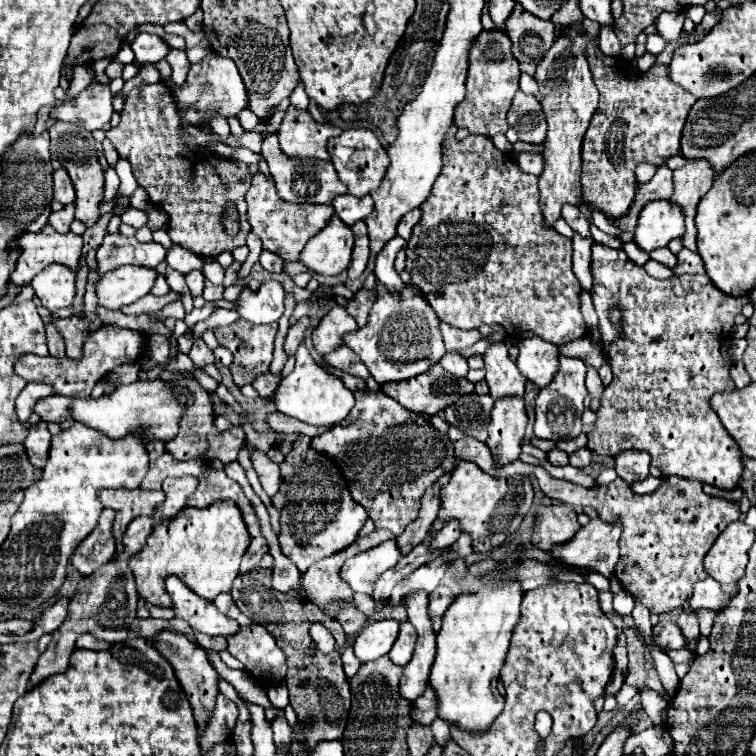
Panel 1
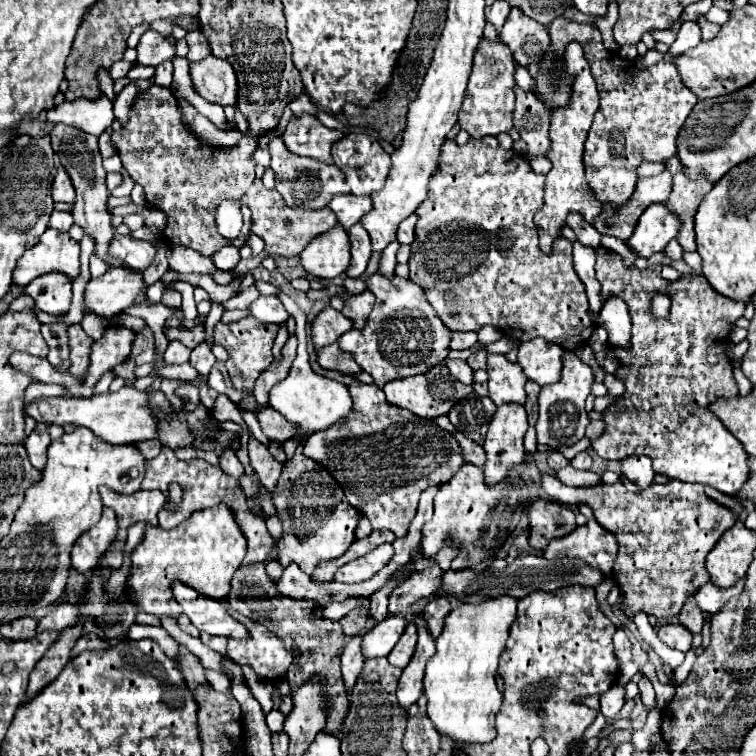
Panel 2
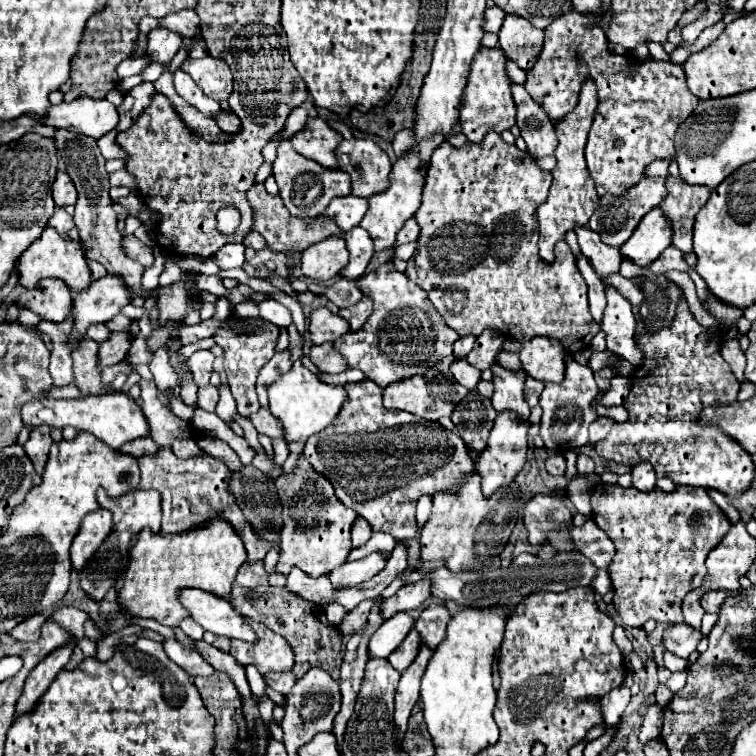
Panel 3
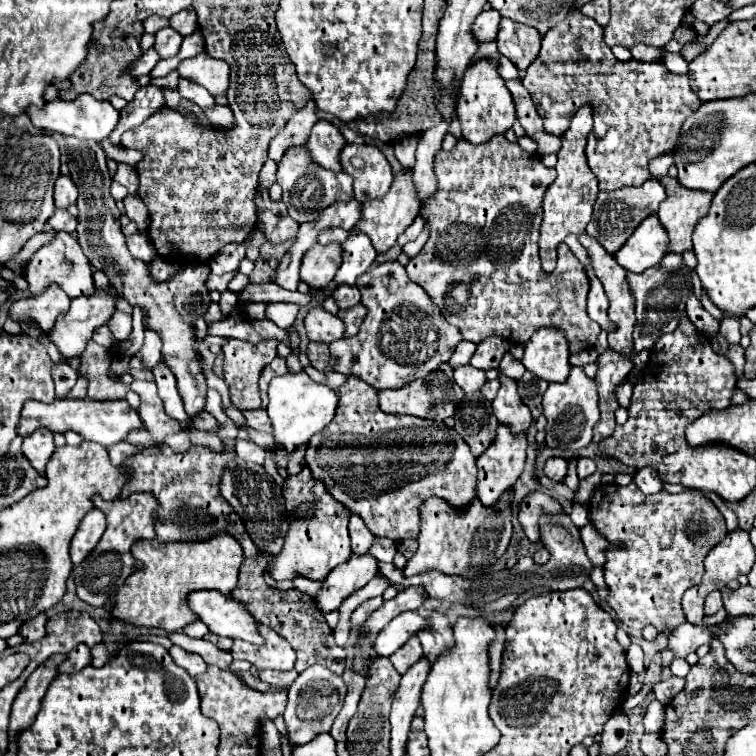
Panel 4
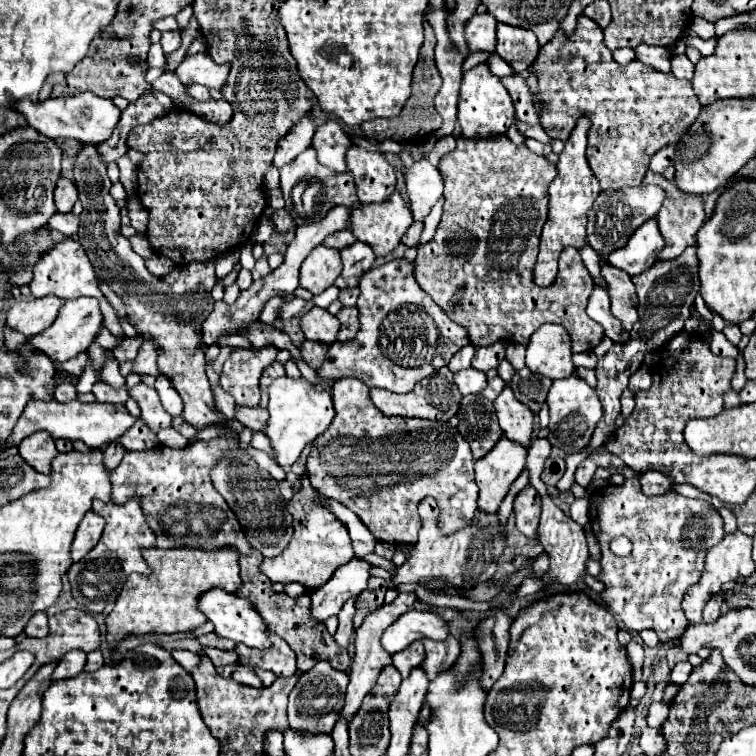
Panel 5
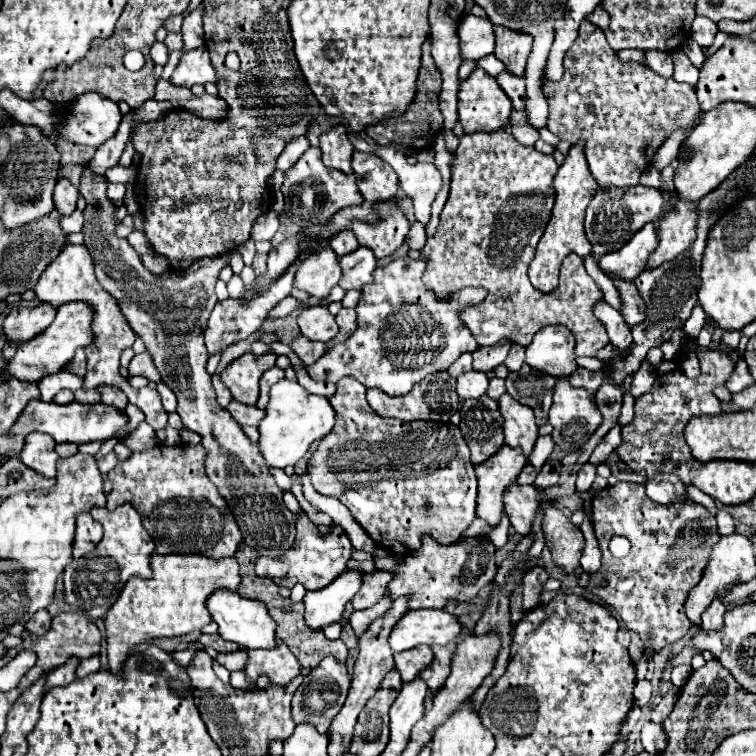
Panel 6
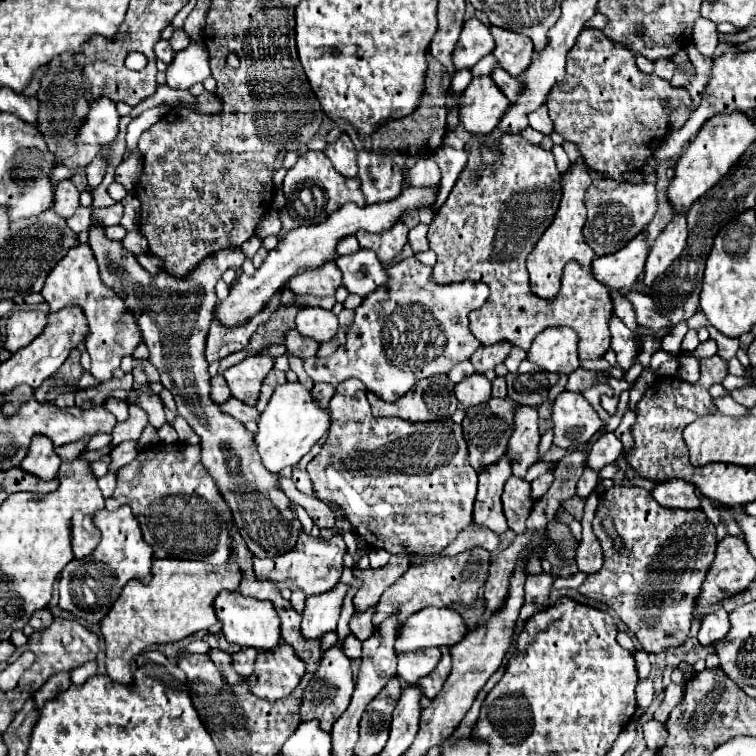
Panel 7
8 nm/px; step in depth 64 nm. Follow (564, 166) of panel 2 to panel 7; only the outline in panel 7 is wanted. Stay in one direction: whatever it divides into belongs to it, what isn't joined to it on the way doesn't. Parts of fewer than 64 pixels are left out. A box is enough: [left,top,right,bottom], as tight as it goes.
[528,158,592,298]

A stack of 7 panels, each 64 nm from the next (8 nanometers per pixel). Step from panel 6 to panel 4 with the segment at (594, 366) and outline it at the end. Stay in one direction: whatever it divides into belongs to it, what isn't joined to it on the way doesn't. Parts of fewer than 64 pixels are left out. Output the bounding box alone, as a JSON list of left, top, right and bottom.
[569,348,599,367]

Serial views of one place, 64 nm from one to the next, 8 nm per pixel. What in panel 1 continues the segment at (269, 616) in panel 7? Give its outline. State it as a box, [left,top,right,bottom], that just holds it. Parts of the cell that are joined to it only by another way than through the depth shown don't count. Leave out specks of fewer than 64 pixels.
[164,576,238,636]

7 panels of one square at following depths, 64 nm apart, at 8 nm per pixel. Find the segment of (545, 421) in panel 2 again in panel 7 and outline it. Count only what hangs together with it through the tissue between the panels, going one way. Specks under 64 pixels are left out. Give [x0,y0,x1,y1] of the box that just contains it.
[552,390,602,448]

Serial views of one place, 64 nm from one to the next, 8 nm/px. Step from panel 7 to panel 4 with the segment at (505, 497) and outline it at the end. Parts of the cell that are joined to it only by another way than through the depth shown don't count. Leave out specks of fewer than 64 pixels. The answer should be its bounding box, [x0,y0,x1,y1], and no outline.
[518,492,566,544]

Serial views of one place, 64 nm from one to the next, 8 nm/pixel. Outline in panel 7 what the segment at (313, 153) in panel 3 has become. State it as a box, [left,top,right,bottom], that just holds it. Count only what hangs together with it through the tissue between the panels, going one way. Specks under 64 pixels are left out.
[324,134,358,178]

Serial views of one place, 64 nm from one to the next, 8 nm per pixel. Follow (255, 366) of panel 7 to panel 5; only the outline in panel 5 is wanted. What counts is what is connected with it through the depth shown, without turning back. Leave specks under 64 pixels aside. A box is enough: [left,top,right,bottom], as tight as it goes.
[220,348,276,406]

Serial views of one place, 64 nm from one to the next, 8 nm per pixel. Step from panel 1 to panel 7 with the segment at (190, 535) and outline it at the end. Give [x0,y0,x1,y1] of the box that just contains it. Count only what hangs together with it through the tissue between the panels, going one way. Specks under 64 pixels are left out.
[102,558,242,684]

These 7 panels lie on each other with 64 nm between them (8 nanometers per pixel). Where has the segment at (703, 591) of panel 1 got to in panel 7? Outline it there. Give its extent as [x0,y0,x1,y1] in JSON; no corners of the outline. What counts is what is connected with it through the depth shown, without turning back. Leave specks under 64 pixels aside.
[698,606,730,646]

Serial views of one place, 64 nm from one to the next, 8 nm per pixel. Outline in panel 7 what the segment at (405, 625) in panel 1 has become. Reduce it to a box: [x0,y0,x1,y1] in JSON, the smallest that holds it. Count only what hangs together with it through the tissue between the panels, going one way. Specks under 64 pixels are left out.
[398,648,440,684]

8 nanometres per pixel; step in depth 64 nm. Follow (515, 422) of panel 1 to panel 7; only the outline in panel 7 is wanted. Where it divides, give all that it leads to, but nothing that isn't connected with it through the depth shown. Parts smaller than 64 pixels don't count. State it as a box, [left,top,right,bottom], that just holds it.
[474,454,512,534]

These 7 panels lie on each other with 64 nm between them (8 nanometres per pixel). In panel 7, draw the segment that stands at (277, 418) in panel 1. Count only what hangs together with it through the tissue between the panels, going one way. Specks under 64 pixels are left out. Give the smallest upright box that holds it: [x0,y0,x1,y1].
[220,398,260,424]

